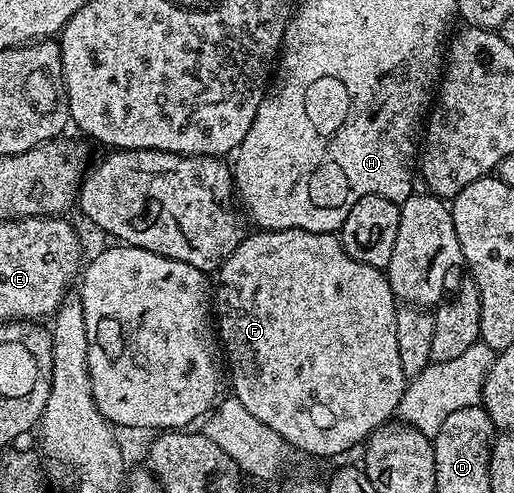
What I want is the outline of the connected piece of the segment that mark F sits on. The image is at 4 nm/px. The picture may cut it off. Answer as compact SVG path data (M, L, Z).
M265 229L263 231L252 231L245 236L243 243L233 251L230 256L225 259L224 266L218 270L218 278L220 282L214 285L214 317L218 322L218 341L222 346L222 353L228 356L228 365L226 361L226 369L232 372L232 389L231 392L240 400L242 407L246 407L246 411L250 411L250 415L254 415L254 419L262 419L262 423L266 423L266 427L270 427L270 431L278 431L278 435L282 435L285 445L293 450L301 449L304 453L309 453L312 457L336 457L339 453L344 453L347 449L352 449L367 441L372 432L380 425L387 425L389 421L397 416L400 408L400 400L404 394L406 378L402 371L402 363L398 359L398 323L396 322L396 310L398 302L392 293L392 288L388 282L385 270L375 269L366 263L358 263L358 259L350 259L350 255L346 255L346 251L342 247L339 236L336 233L315 233L314 231L302 231L301 229Z

